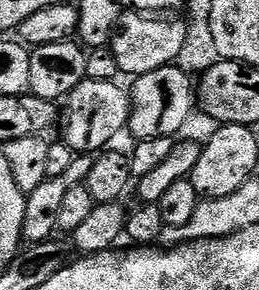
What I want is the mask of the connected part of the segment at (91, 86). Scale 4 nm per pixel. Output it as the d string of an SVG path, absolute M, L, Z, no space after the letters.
M86 80L75 87L63 99L63 108L59 113L59 130L65 145L71 147L77 155L96 155L109 145L122 132L126 132L129 123L129 93L117 81Z

